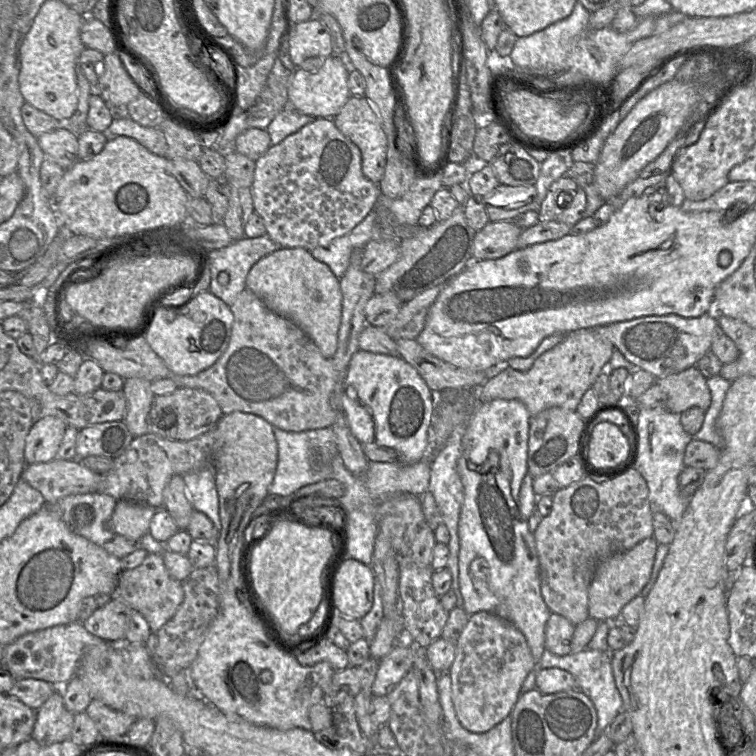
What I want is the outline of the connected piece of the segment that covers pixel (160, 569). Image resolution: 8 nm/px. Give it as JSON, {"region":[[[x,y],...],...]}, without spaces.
{"region":[[[148,553],[143,562],[136,568],[122,570],[116,586],[116,596],[132,610],[137,610],[147,620],[151,632],[156,633],[177,611],[184,599],[182,581],[173,578],[167,571],[162,554]]]}

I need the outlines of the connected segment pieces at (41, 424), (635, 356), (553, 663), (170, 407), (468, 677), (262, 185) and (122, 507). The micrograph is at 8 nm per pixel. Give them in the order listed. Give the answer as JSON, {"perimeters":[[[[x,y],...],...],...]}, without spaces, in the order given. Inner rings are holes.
{"perimeters":[[[[46,416],[34,422],[25,439],[26,463],[45,463],[57,458],[66,428],[67,424],[56,416]]],[[[714,311],[695,318],[685,318],[676,314],[644,316],[587,329],[592,329],[610,341],[633,368],[645,370],[656,379],[696,366],[696,363],[711,350],[714,338],[721,332]]],[[[586,648],[578,653],[559,656],[545,649],[538,663],[538,669],[547,668],[560,668],[572,674],[577,688],[593,702],[598,717],[596,728],[596,738],[598,738],[622,710],[622,698],[616,687],[612,672],[611,653]]],[[[178,387],[165,395],[155,395],[148,415],[148,432],[169,440],[188,441],[215,428],[223,416],[215,398],[203,389]],[[165,412],[174,412],[177,421],[171,427],[161,427],[160,420]]],[[[485,611],[469,616],[456,642],[455,659],[448,671],[452,701],[460,724],[473,733],[485,733],[511,715],[527,675],[536,669],[527,641],[520,630]]],[[[317,118],[279,144],[271,145],[256,160],[250,188],[254,212],[263,219],[266,235],[282,248],[304,248],[308,251],[348,234],[374,210],[382,194],[378,185],[364,176],[359,148],[339,131],[333,118]]],[[[118,500],[109,520],[109,528],[132,541],[149,532],[151,518],[156,509],[146,504]]]]}

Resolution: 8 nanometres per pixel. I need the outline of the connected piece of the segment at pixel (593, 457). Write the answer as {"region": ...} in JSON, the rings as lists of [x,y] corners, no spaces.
{"region":[[[604,421],[594,428],[589,444],[589,459],[594,467],[616,466],[627,451],[628,442],[616,424]]]}

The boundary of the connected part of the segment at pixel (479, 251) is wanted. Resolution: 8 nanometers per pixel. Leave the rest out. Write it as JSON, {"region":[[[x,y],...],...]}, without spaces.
{"region":[[[489,221],[475,233],[473,260],[493,260],[508,255],[517,249],[522,230],[516,221]]]}

